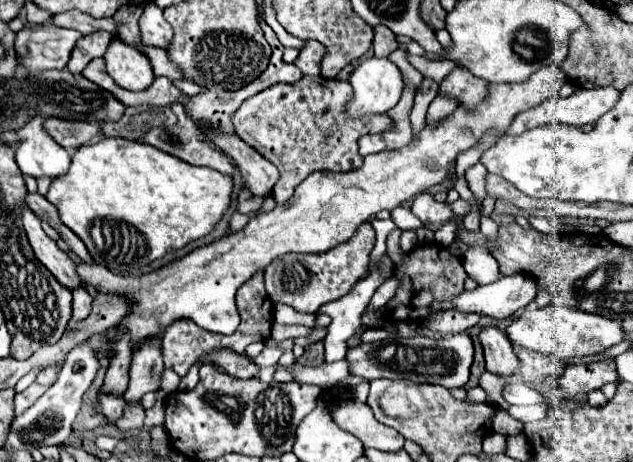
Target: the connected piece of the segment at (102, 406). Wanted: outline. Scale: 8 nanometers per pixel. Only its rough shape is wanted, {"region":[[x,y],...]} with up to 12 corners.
{"region":[[101,396],[97,412],[107,420],[123,416],[125,400]]}

